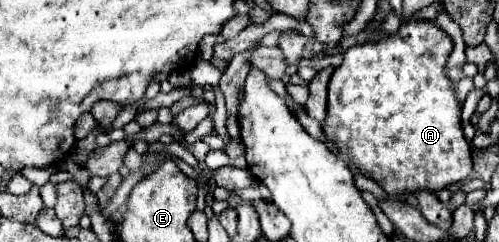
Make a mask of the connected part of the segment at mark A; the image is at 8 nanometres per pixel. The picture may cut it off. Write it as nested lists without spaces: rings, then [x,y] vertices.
[[[407,20],[399,32],[387,34],[379,42],[351,46],[343,64],[335,68],[329,80],[325,134],[373,178],[387,194],[405,194],[415,190],[439,192],[445,186],[467,178],[473,170],[471,144],[461,130],[461,104],[455,96],[455,84],[445,74],[453,40],[431,20]]]

